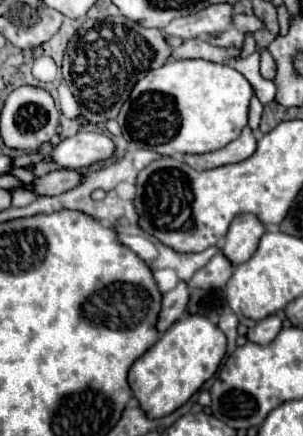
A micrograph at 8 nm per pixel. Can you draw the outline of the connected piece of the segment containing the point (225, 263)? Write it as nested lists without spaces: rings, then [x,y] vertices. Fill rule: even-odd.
[[[218,252],[204,268],[200,268],[192,276],[192,280],[188,284],[192,288],[206,288],[206,290],[210,290],[210,288],[224,288],[226,282],[230,280],[232,272],[234,272],[232,262],[222,252]]]

